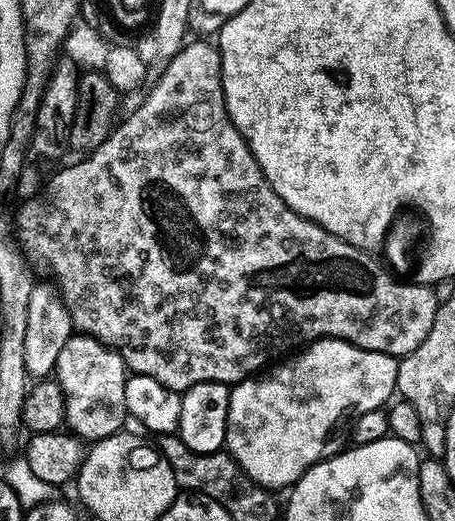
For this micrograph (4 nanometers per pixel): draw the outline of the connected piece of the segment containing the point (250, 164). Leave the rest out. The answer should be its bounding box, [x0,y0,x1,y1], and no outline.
[16,41,438,393]

